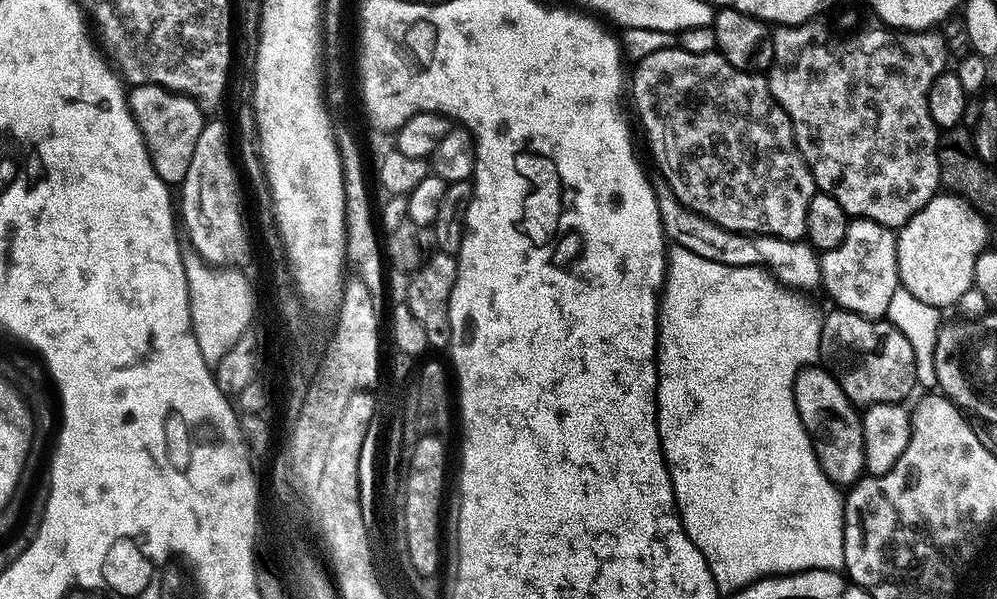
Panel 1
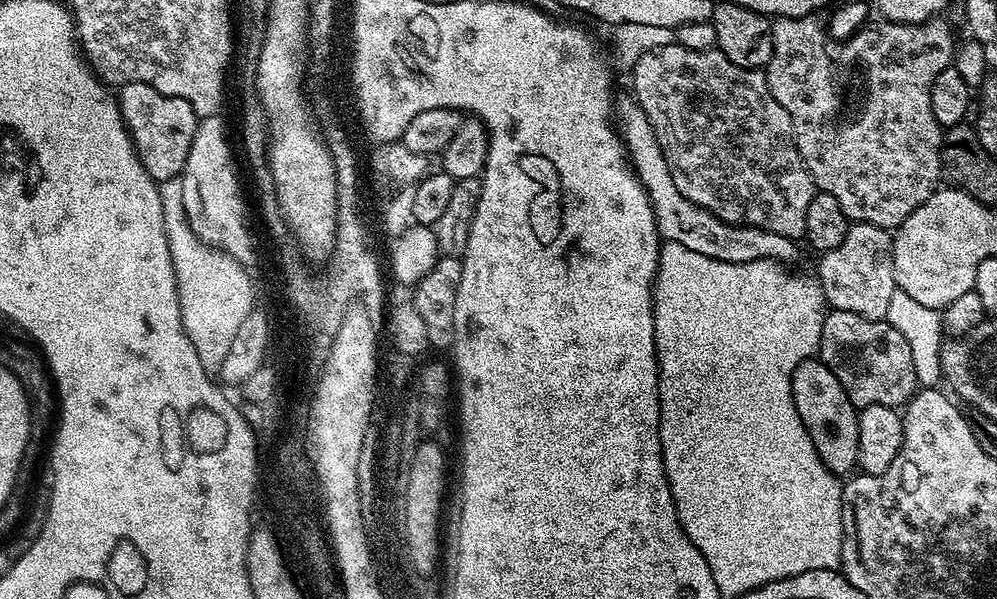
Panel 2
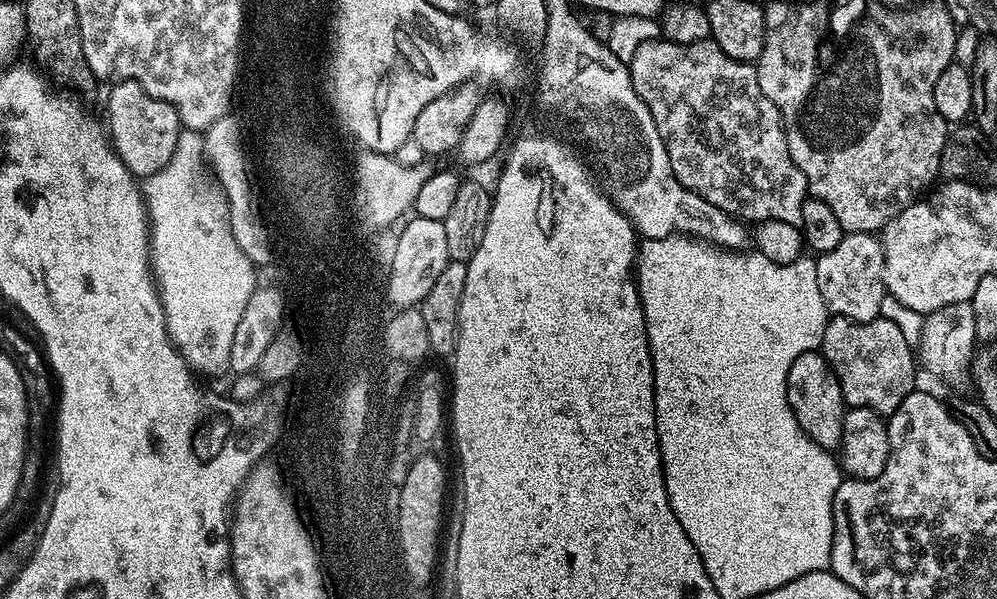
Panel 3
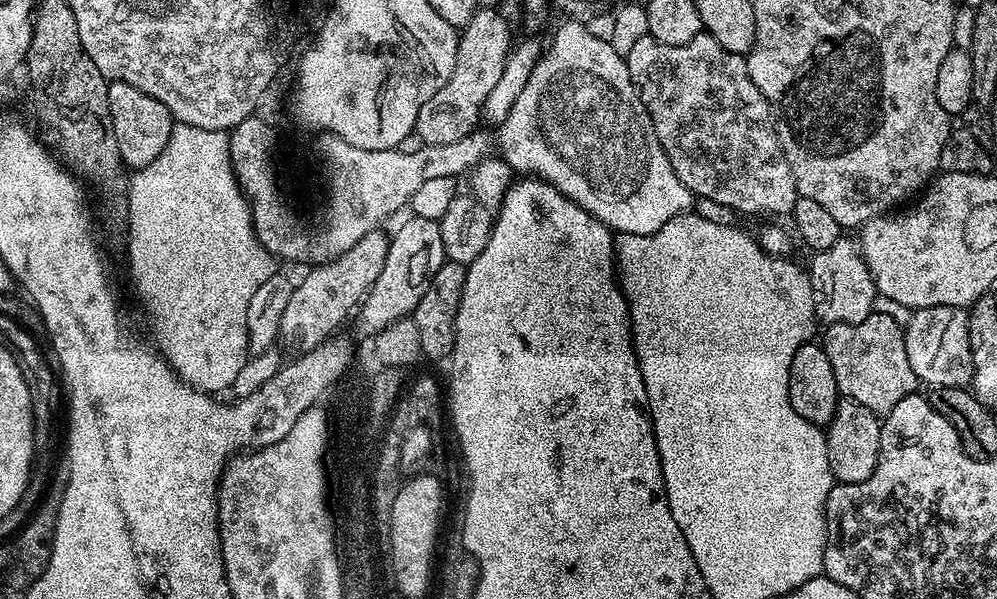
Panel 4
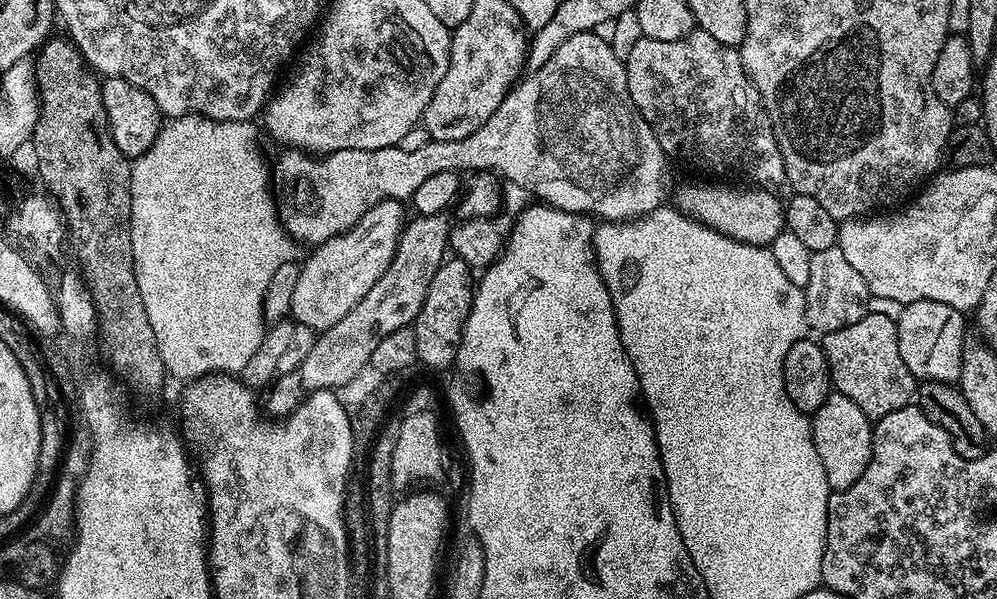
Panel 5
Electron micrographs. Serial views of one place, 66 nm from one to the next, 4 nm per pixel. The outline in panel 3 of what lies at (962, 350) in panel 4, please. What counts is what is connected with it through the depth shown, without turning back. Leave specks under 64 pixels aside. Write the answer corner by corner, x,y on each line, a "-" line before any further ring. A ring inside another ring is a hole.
967,300
942,306
923,317
924,325
918,343
918,360
932,376
945,380
952,388
969,387
972,380
972,361
978,348
974,310

